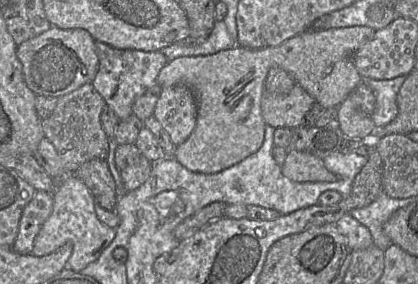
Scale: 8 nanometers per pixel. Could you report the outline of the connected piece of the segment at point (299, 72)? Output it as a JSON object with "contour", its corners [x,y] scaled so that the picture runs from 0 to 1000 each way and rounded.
{"contour":[[[876,92],[732,106],[653,165],[596,173],[565,158],[507,194],[438,197],[404,215],[376,271],[378,299],[388,310],[423,296],[445,299],[464,324],[474,366],[467,454],[435,507],[421,514],[414,556],[452,602],[507,613],[548,592],[617,532],[632,496],[636,440],[627,412],[624,352],[639,261],[653,236],[667,236],[691,257],[708,296],[770,377],[809,377],[868,289],[849,236],[847,201],[854,176],[897,113]]]}

